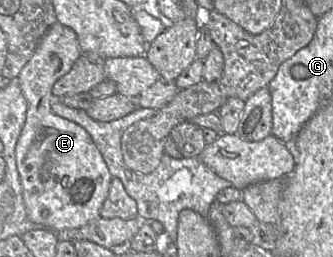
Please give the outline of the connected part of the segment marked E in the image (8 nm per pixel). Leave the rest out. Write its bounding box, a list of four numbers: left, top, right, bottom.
[16,21,111,237]

